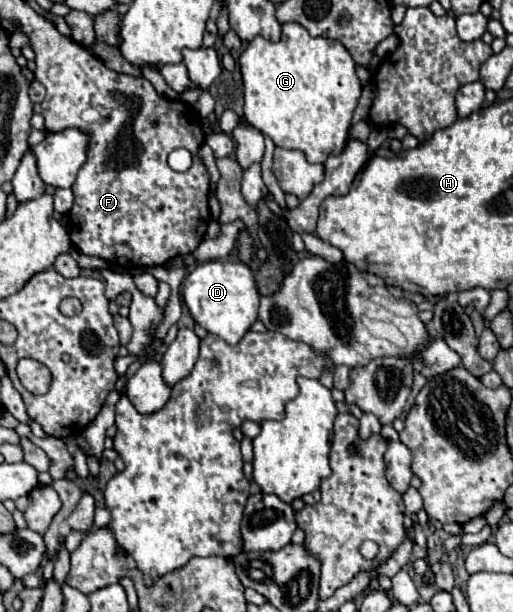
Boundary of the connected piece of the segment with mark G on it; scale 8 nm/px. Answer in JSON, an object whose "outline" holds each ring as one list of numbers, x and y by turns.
{"outline":[[285,23,277,43,255,37,239,57,245,95,245,119,281,149,305,153,309,163,339,155,361,97,361,83,349,51,325,37,311,37,299,23]]}

